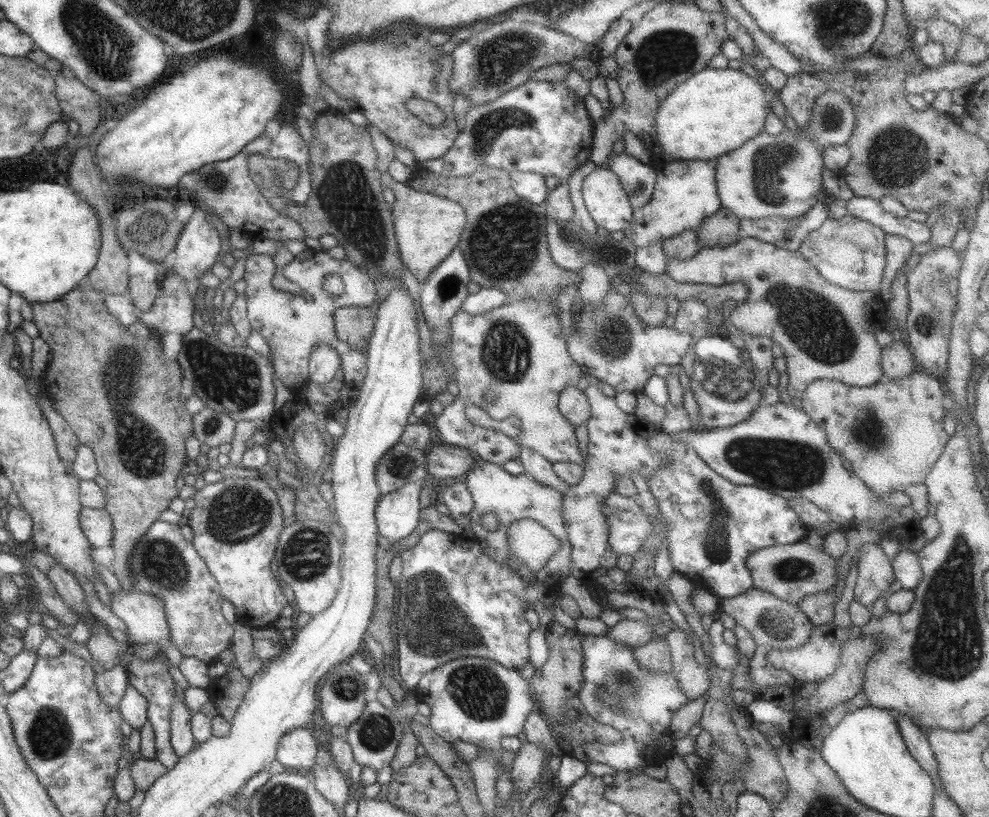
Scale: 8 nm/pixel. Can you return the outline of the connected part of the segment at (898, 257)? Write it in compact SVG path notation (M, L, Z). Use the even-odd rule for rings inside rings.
M886 235L885 237L885 268L881 281L881 290L887 290L889 282L894 280L894 276L902 268L904 262L909 258L914 259L914 244L904 236Z

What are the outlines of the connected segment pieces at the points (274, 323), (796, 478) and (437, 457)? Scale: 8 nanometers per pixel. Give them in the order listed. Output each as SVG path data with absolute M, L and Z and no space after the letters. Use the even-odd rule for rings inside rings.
M305 247L282 268L282 275L295 283L306 294L289 294L271 285L275 274L275 264L268 254L250 254L244 261L242 279L246 283L244 297L246 316L251 329L259 333L267 342L273 359L275 377L288 389L303 390L308 382L309 353L315 344L331 346L339 355L344 383L360 383L366 374L366 354L353 350L351 345L335 337L334 313L341 307L369 307L375 298L373 281L361 268L352 262L331 258L326 251ZM338 274L343 284L343 294L329 296L323 289L323 276Z
M777 401L774 405L759 405L746 420L735 424L735 426L727 428L711 428L709 430L697 430L691 431L689 429L677 432L673 435L669 435L671 442L675 443L685 443L687 446L690 446L695 452L696 455L703 460L713 472L716 472L719 476L722 476L725 480L731 482L731 484L737 485L755 485L757 488L765 489L767 492L772 492L777 496L780 496L784 499L789 498L803 498L818 506L823 512L829 515L831 521L836 522L838 525L844 527L854 527L854 526L866 526L870 528L873 523L878 523L884 519L885 515L889 515L893 509L902 509L907 508L912 501L905 492L895 491L889 492L888 494L875 495L872 494L872 491L857 478L852 471L849 471L841 465L842 458L830 447L830 444L827 443L827 437L823 430L819 429L819 426L815 425L814 421L811 421L810 416L807 416L807 413L803 412L801 408L795 409L791 404L781 403Z
M451 445L435 446L426 454L427 472L441 483L466 474L478 458L471 452Z

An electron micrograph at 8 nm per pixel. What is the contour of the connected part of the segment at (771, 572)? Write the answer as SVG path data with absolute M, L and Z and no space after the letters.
M803 540L797 541L791 544L774 544L765 548L759 548L749 553L749 556L745 558L745 568L751 575L753 581L753 587L775 596L779 600L791 604L797 604L799 599L802 599L806 594L821 592L822 590L834 588L835 581L837 578L835 568L835 561L839 558L833 558L829 556L822 546L811 546Z

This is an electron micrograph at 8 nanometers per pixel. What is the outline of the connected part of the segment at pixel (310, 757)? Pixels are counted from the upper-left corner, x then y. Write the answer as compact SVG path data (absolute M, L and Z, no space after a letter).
M294 728L280 738L276 748L276 760L285 770L291 772L312 769L320 744L322 741L319 735L313 735L309 728Z

